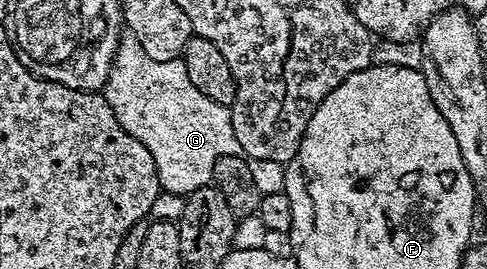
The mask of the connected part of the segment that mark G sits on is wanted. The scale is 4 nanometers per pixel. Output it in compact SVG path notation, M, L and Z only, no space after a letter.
M131 36L121 37L116 59L110 68L110 76L106 80L102 93L122 129L130 132L134 140L140 140L146 146L146 152L154 156L160 189L165 195L187 196L190 192L209 185L212 182L214 164L219 158L242 154L238 136L234 136L231 109L210 100L210 96L202 96L202 92L194 88L183 60L168 63L150 60Z

